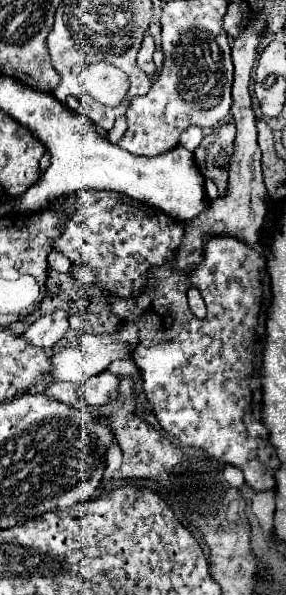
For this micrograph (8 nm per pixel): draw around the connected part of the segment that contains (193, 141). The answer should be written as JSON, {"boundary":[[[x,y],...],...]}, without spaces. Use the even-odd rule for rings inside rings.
{"boundary":[[[188,127],[188,129],[182,133],[182,137],[180,137],[180,145],[186,147],[188,151],[196,151],[196,147],[200,145],[200,141],[202,141],[202,131],[200,131],[200,127]]]}

